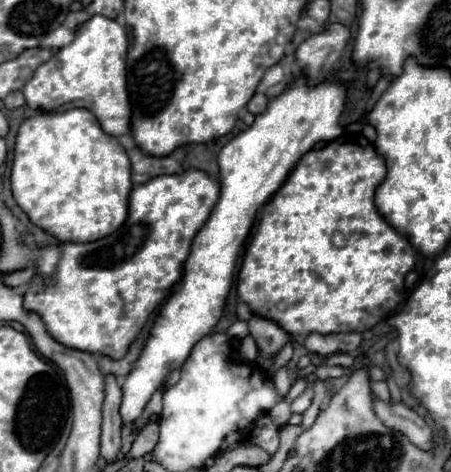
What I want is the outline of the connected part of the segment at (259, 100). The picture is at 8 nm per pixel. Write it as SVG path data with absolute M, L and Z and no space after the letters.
M256 92L256 94L252 96L252 100L248 102L248 110L250 110L252 114L262 114L262 112L266 110L266 102L268 102L268 96L262 94L262 92Z

